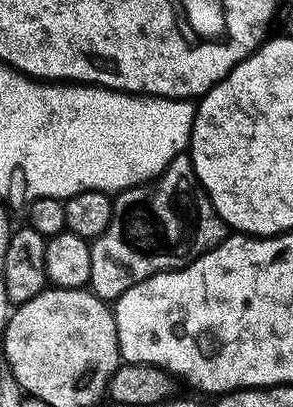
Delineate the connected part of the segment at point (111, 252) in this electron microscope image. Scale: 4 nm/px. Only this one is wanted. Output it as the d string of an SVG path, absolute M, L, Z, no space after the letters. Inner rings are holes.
M185 152L174 156L170 164L151 184L131 186L115 195L110 216L110 228L102 232L92 242L90 256L90 289L92 293L112 304L126 292L126 288L134 288L142 280L167 270L180 270L188 266L207 250L213 250L226 236L224 221L218 216L210 196L202 188L198 176L194 172L191 153Z

